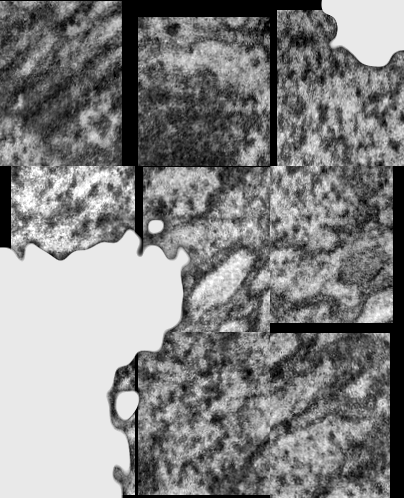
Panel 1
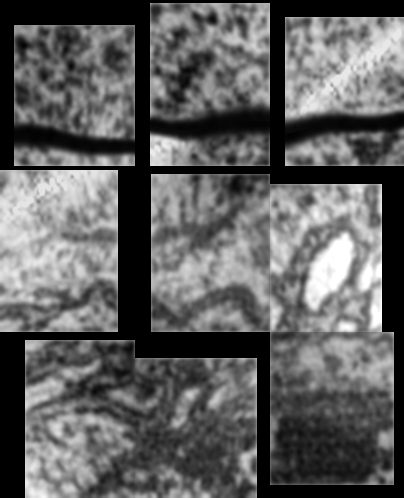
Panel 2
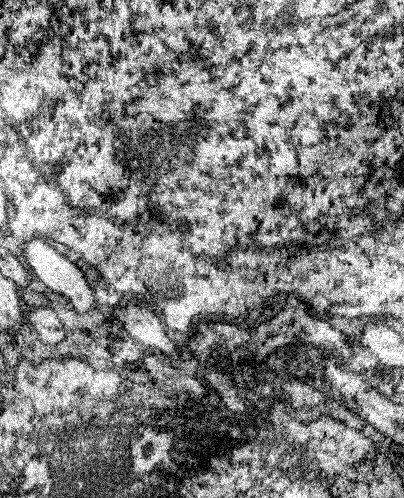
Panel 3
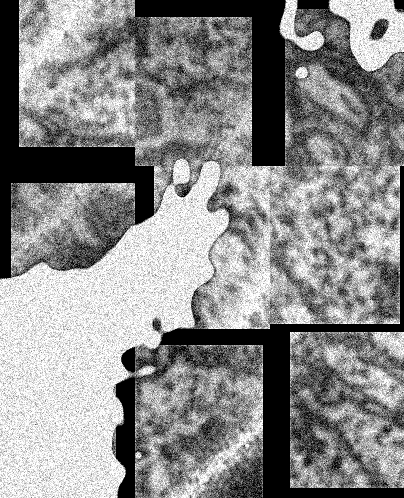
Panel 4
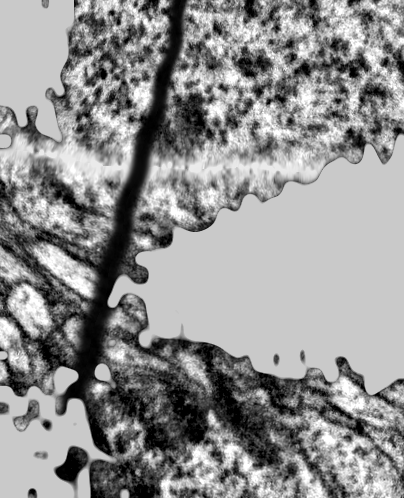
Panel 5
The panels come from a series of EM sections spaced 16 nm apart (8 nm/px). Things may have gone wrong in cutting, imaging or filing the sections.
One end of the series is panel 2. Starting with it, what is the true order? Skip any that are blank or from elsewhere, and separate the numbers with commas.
2, 3, 1, 5, 4

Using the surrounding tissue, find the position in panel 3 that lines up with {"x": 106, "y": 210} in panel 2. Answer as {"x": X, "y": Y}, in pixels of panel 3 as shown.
{"x": 293, "y": 224}

